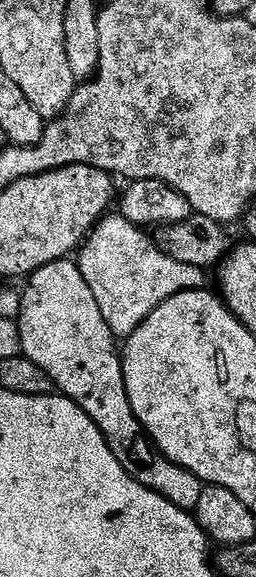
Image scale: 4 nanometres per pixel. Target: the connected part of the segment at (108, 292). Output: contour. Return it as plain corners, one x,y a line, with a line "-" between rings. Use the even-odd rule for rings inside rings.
110,212
103,216
94,226
86,238
78,254
80,266
88,266
92,270
96,288
100,288
100,298
104,300
108,318
115,337
125,338
130,336
142,324
148,316
160,304
178,292
186,291
197,285
200,272
191,264
176,259
155,240
146,234
141,227
132,224
122,213

